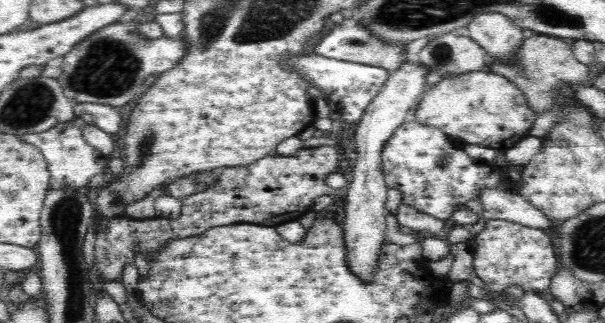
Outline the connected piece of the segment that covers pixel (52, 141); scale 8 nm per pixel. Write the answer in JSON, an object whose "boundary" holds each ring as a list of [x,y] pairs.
{"boundary":[[[73,121],[58,122],[53,128],[49,128],[49,130],[24,134],[20,136],[20,139],[23,142],[36,146],[40,150],[40,153],[47,161],[51,179],[53,179],[53,182],[57,182],[57,184],[85,189],[93,176],[107,171],[106,156],[97,149],[94,149],[85,140],[81,128],[73,123]]]}

